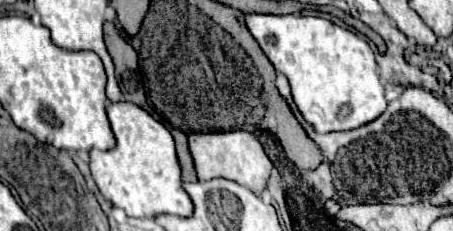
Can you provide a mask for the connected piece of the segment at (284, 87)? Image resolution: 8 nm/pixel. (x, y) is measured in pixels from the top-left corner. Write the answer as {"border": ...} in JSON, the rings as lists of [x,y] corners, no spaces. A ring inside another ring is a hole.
{"border":[[[277,75],[277,89],[279,89],[279,93],[287,99],[287,103],[289,103],[289,107],[293,109],[293,113],[299,117],[301,113],[299,113],[299,109],[297,109],[297,105],[295,105],[295,101],[293,101],[293,97],[291,97],[291,89],[289,89],[289,81],[287,81],[287,77],[285,75]]]}

